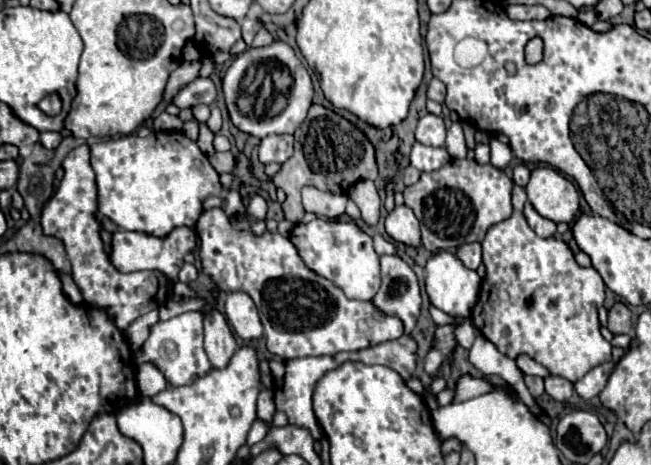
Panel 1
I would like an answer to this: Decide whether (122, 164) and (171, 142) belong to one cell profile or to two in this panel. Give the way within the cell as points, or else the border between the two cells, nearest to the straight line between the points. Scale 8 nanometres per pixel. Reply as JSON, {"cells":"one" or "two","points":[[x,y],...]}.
{"cells":"one","points":[[128,167],[163,155]]}

